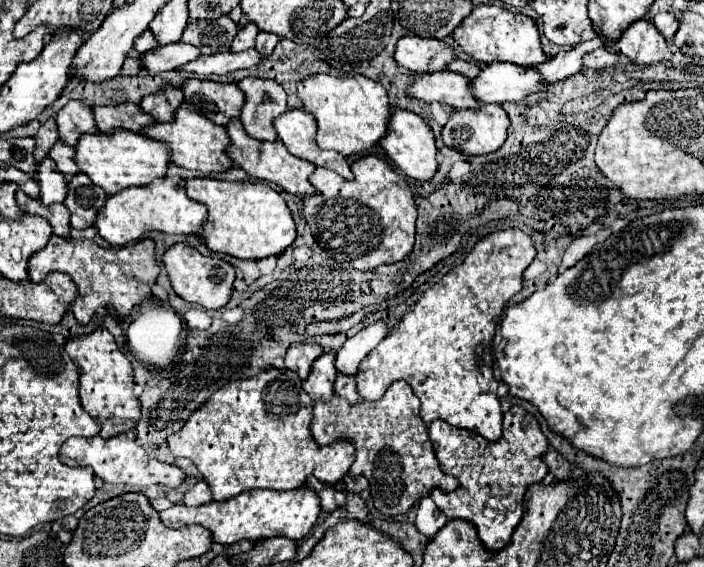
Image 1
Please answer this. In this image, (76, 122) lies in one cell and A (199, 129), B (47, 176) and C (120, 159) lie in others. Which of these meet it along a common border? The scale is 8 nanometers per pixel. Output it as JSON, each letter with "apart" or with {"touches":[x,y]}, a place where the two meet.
{"A":"apart","B":"apart","C":{"touches":[82,135]}}

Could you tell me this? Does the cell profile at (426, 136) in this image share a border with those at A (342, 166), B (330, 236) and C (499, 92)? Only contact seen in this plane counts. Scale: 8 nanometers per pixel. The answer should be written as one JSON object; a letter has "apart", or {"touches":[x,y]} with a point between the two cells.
{"A":"apart","B":{"touches":[401,172]},"C":"apart"}

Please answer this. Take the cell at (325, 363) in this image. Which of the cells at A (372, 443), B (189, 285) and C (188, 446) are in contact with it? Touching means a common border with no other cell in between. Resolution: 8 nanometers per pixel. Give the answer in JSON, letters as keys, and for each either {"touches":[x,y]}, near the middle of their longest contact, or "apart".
{"A":{"touches":[324,401]},"B":"apart","C":{"touches":[306,392]}}

